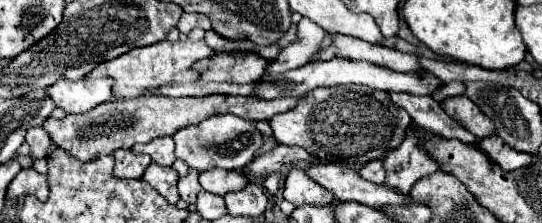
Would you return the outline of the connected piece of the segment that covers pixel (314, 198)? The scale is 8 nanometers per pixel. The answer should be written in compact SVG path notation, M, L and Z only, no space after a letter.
M293 166L285 178L285 188L283 188L283 198L293 202L295 206L303 204L331 204L335 200L333 192L327 188L321 188L315 180L309 180L305 176L305 168Z

